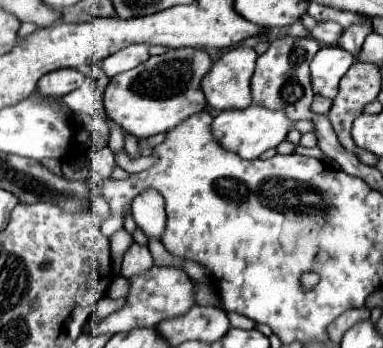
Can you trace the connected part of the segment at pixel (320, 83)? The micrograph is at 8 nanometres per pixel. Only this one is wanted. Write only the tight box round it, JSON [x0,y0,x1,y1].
[311,45,355,99]

